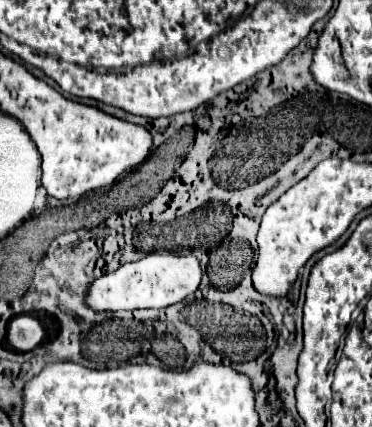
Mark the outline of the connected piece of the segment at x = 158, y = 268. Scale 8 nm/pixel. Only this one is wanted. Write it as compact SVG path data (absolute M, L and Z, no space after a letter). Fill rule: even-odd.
M148 254L138 262L122 264L116 272L94 278L84 294L84 304L94 312L118 312L138 308L166 308L194 294L202 280L202 268L194 254Z

